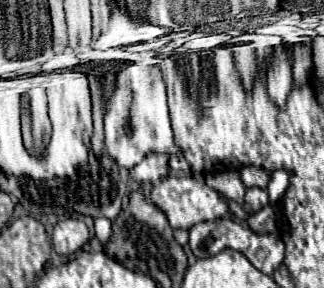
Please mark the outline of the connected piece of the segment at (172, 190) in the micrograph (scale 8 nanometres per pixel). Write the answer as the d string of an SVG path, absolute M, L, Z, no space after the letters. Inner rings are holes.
M190 175L166 177L162 183L158 183L152 189L150 199L154 205L158 205L166 213L172 229L190 229L192 225L198 225L200 221L214 221L216 217L228 217L230 213L228 203L220 191L208 187L202 179L194 179Z

